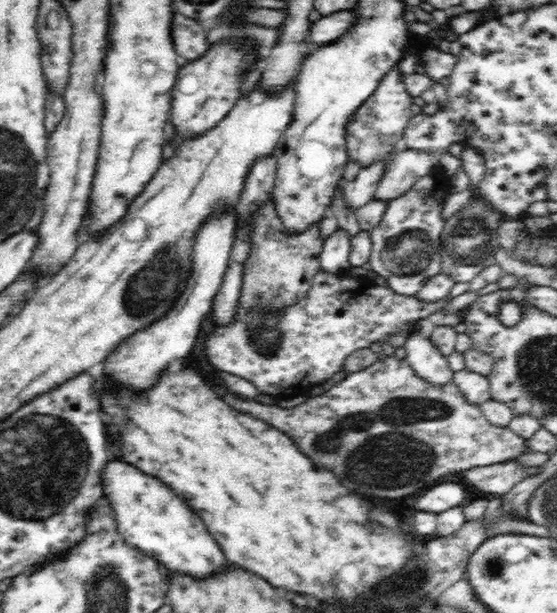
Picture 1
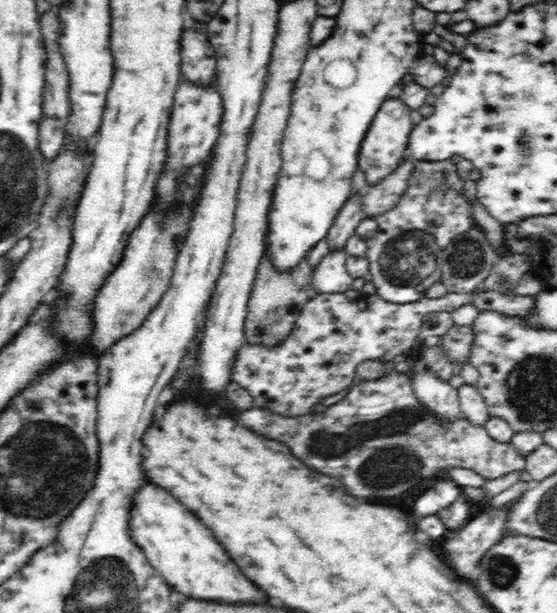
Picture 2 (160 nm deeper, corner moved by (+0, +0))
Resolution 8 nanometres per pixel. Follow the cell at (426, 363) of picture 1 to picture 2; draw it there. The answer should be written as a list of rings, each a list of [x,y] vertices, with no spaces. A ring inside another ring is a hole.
[[[425,368],[420,373],[413,372],[411,383],[417,399],[430,413],[435,413],[441,422],[450,422],[462,415],[457,389],[452,387],[448,380],[438,378],[435,372]]]

